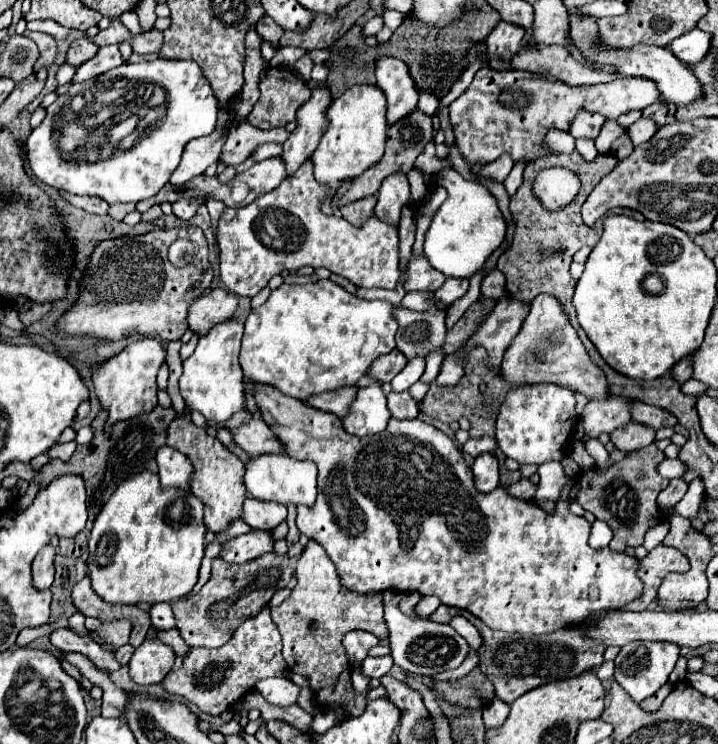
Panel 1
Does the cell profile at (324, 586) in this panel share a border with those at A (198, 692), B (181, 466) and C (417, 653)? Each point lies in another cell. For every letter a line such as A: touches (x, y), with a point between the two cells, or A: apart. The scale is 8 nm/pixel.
A: touches (281, 639)
B: apart
C: touches (385, 620)

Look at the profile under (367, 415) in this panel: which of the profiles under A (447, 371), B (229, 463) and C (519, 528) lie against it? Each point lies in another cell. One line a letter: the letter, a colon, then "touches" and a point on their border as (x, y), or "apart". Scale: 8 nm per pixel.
A: apart
B: apart
C: touches (363, 436)

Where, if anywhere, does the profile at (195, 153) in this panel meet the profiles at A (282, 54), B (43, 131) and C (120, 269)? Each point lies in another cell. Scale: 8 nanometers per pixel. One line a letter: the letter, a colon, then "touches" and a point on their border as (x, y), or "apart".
A: apart
B: touches (183, 150)
C: apart

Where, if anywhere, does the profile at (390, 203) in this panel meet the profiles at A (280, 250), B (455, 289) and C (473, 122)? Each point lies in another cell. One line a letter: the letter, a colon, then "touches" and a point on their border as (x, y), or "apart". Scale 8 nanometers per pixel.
A: touches (384, 221)
B: apart
C: apart

